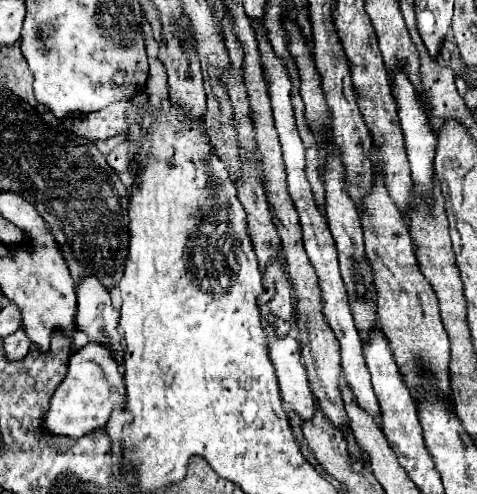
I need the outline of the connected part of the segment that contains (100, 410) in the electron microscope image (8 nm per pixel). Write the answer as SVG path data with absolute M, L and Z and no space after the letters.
M86 344L70 356L68 374L50 400L50 408L42 420L42 428L50 436L86 436L98 428L104 428L116 408L124 408L124 392L122 372L110 356L110 350L100 344Z

